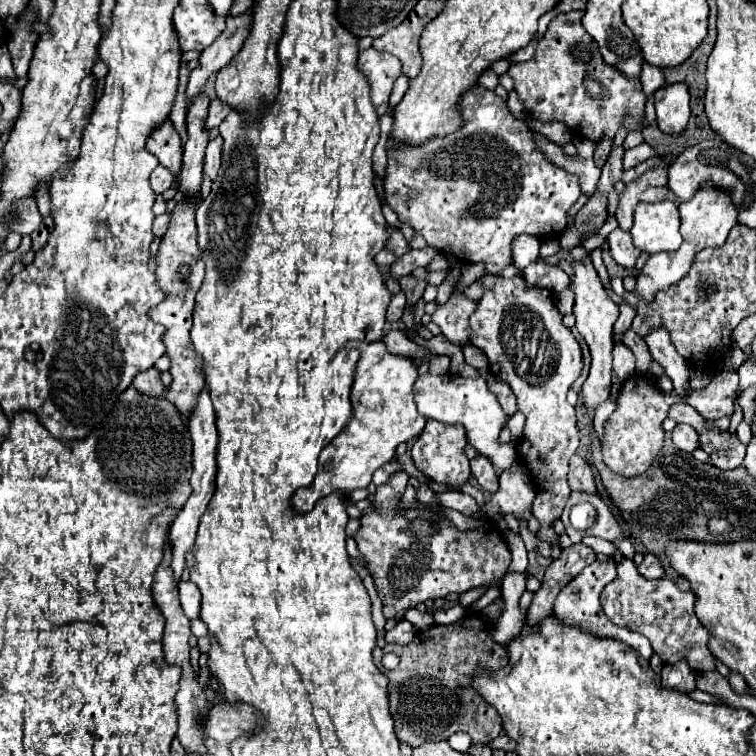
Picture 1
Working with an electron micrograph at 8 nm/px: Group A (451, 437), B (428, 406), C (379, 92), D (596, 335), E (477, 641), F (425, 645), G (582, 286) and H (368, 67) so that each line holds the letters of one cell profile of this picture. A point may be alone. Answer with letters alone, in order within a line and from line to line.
A
B
C H
D G
E F

